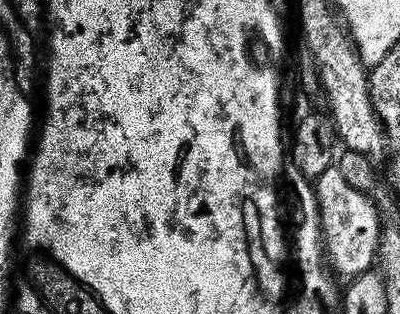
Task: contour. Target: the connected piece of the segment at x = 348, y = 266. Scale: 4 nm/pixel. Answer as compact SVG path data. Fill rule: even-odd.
M332 167L328 171L324 171L324 175L320 175L320 179L313 182L312 201L313 197L314 209L318 215L318 217L316 216L318 249L322 255L323 261L326 263L327 267L330 268L330 277L338 287L337 292L343 295L351 290L351 286L354 286L355 282L357 282L372 265L370 260L372 225L368 220L368 208L356 187L352 187L352 183L348 183L348 179L342 174L341 168L338 167Z

